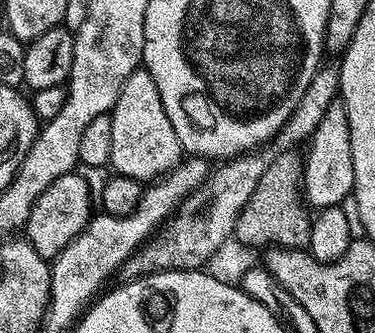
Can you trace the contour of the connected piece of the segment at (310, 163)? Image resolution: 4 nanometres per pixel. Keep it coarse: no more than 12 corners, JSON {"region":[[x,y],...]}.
{"region":[[345,104],[306,143],[302,196],[337,206],[355,189]]}

